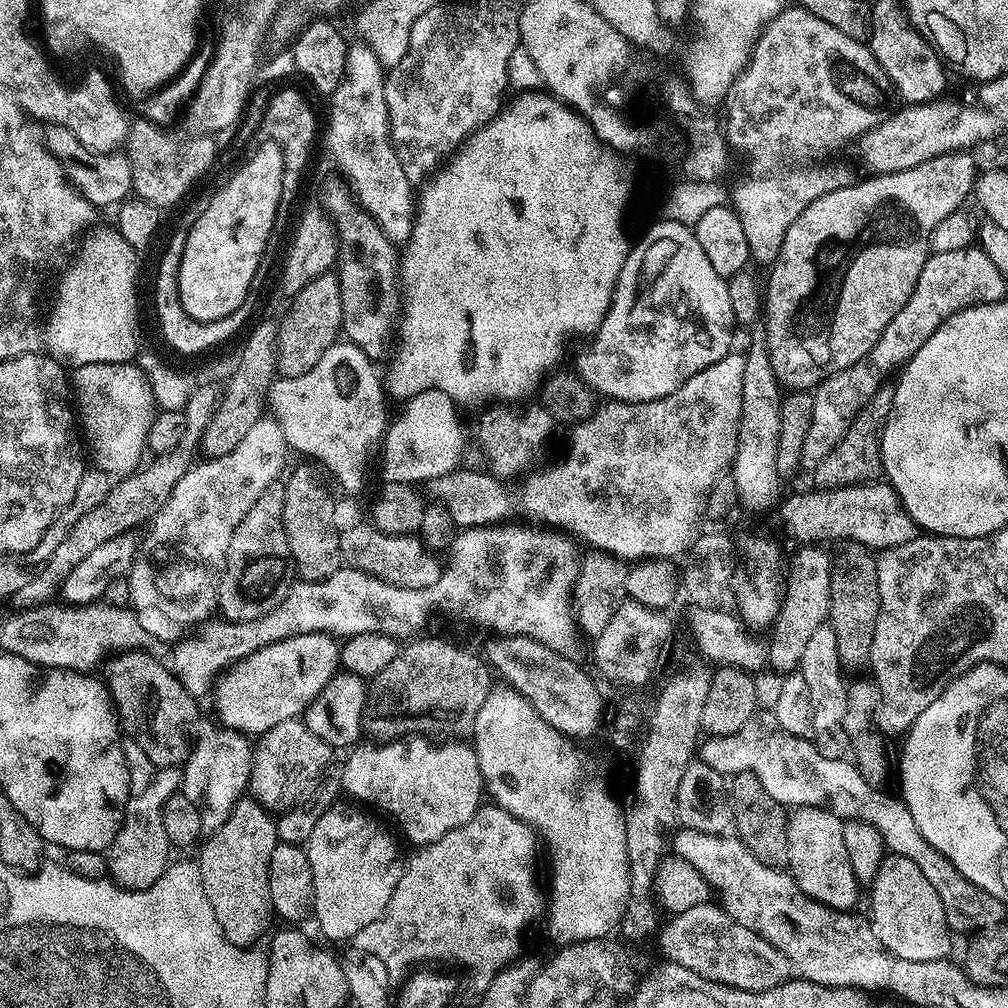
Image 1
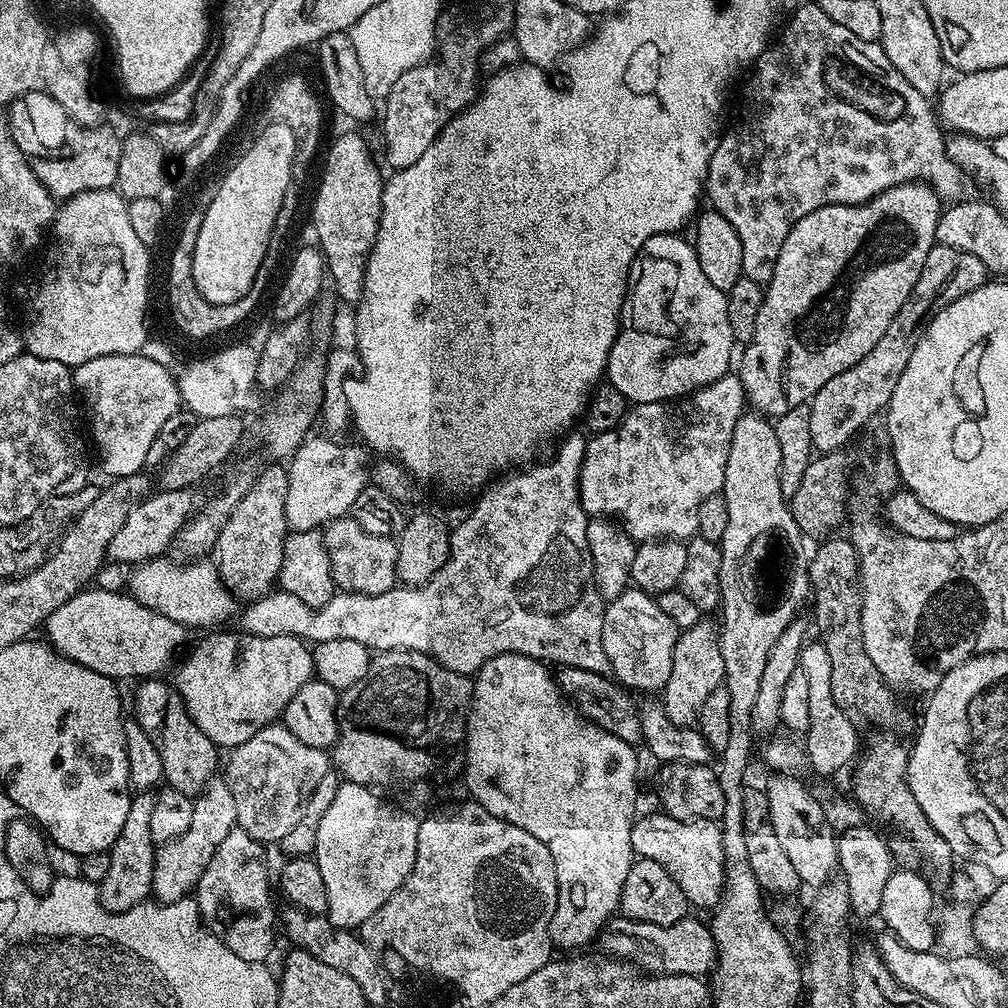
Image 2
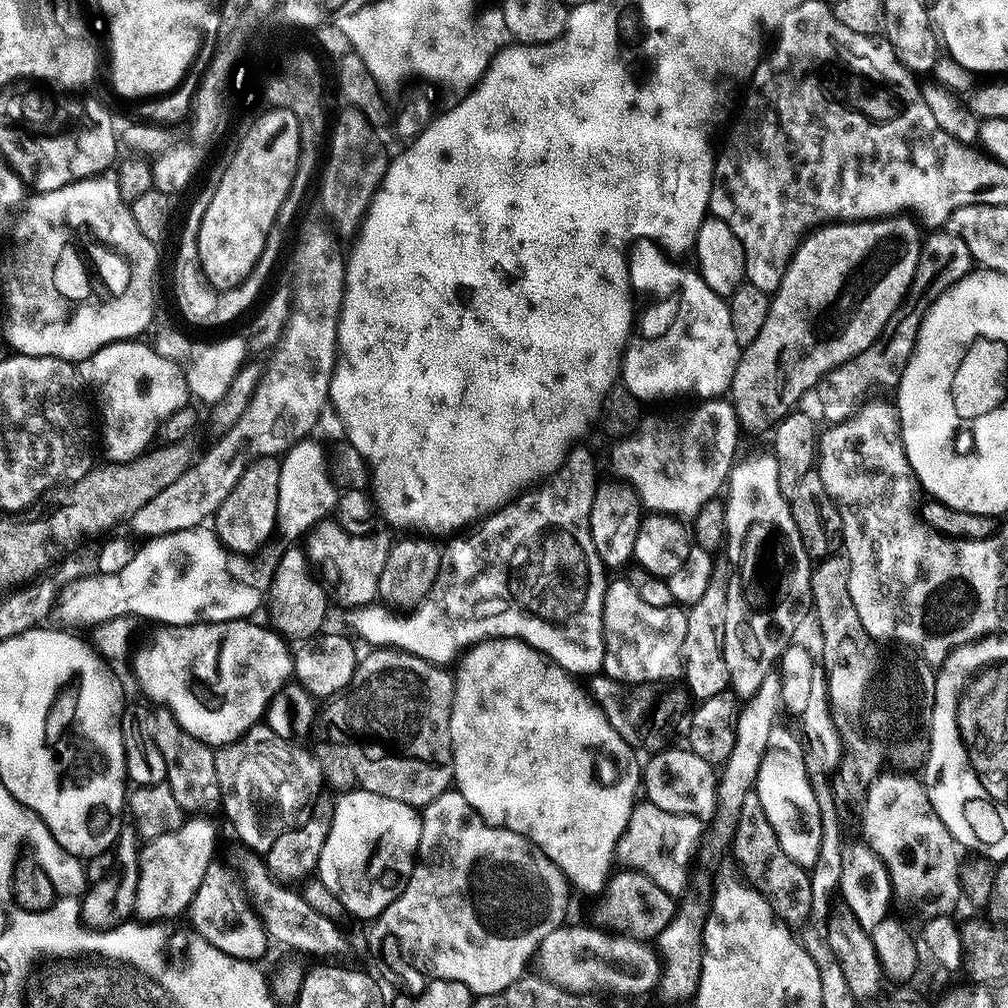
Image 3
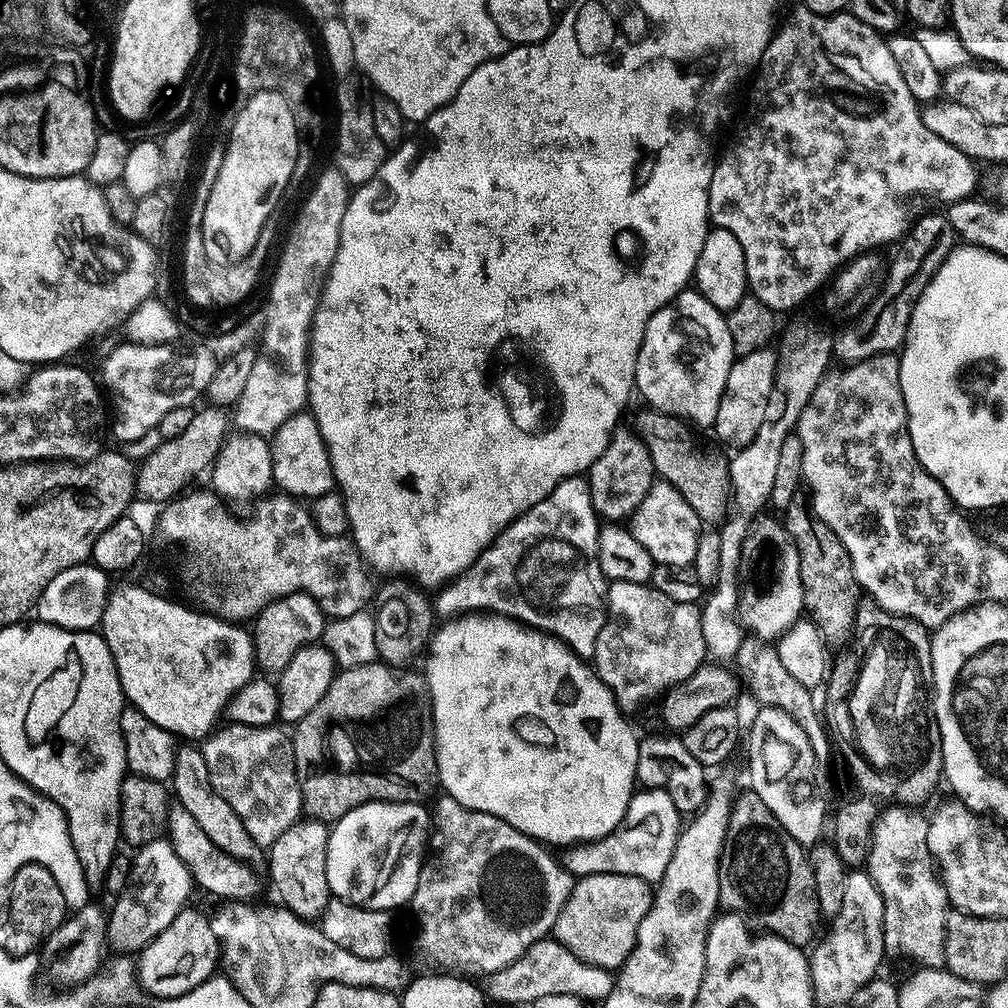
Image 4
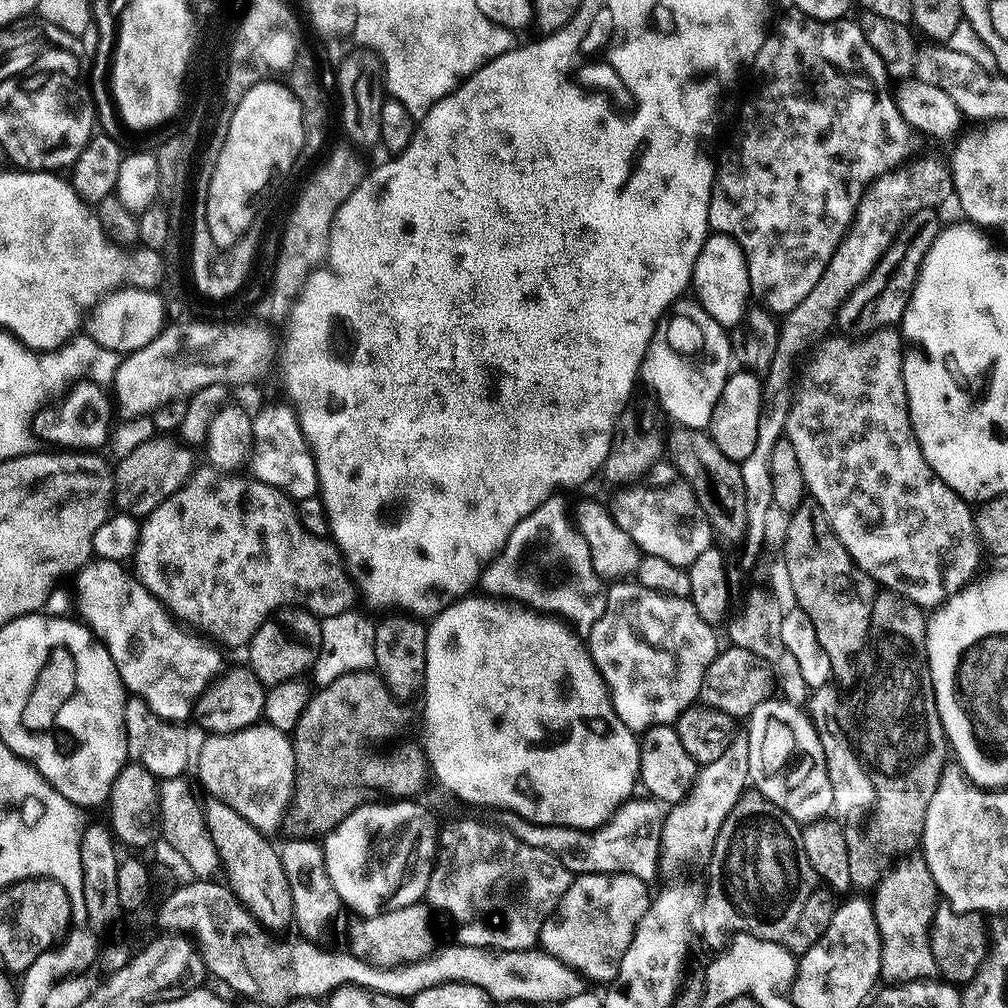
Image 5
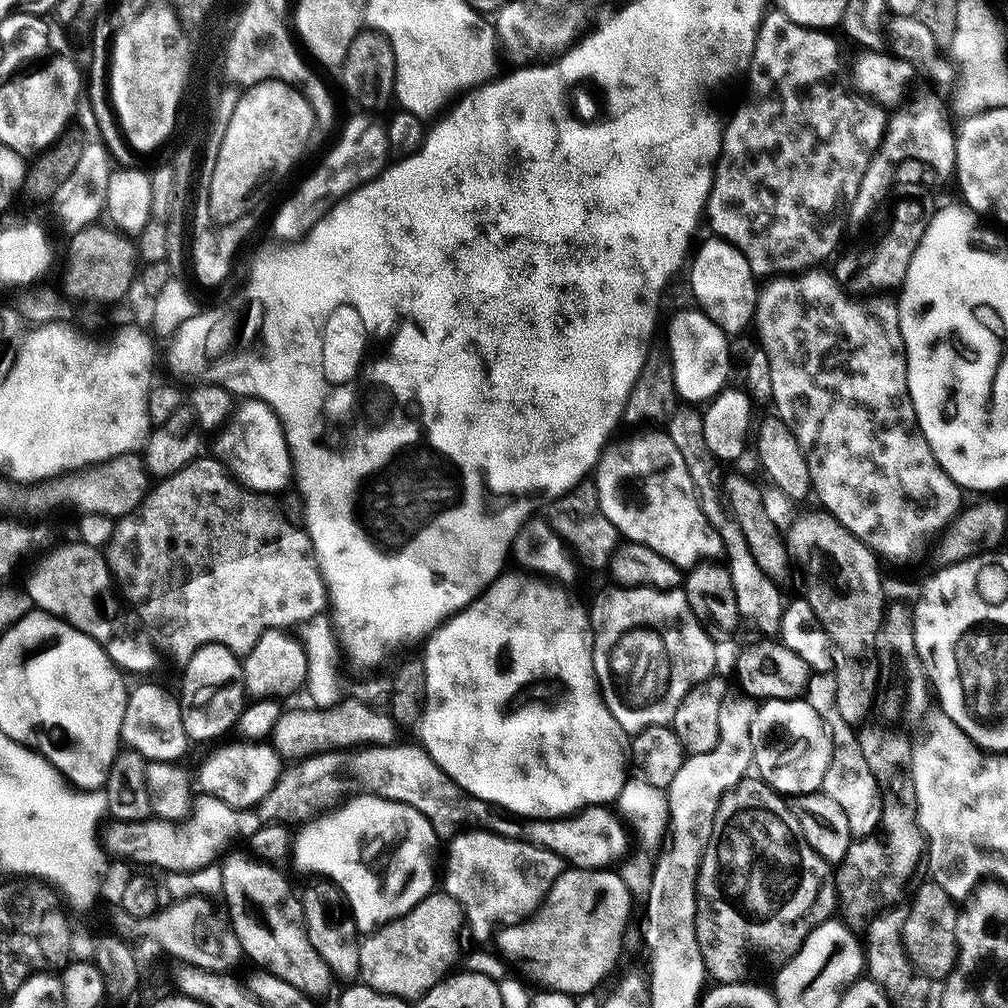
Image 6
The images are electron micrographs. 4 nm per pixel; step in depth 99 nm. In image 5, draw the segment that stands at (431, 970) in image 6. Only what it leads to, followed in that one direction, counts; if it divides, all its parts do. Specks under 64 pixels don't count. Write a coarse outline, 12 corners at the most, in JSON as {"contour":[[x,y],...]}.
{"contour":[[427,903],[353,919],[347,951],[379,968],[437,947]]}

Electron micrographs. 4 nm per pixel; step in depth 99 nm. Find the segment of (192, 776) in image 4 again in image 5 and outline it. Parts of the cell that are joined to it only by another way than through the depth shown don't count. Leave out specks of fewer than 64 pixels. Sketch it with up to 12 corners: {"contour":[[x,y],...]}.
{"contour":[[205,799],[226,883],[258,923],[293,923],[277,845]]}

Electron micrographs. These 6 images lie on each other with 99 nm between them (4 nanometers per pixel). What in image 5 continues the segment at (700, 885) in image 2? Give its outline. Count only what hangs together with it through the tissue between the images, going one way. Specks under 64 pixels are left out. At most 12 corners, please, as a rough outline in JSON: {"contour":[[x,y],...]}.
{"contour":[[629,798],[605,824],[521,823],[529,846],[585,876],[660,872],[665,809]]}

